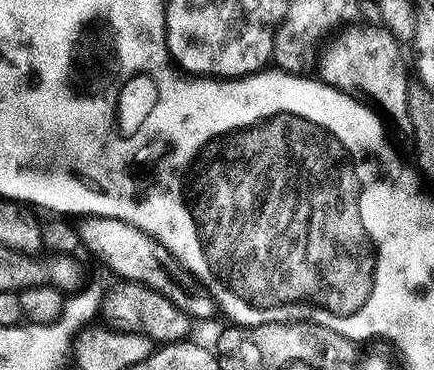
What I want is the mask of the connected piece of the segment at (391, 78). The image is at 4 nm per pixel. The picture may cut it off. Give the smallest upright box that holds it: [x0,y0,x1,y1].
[317,23,413,138]

